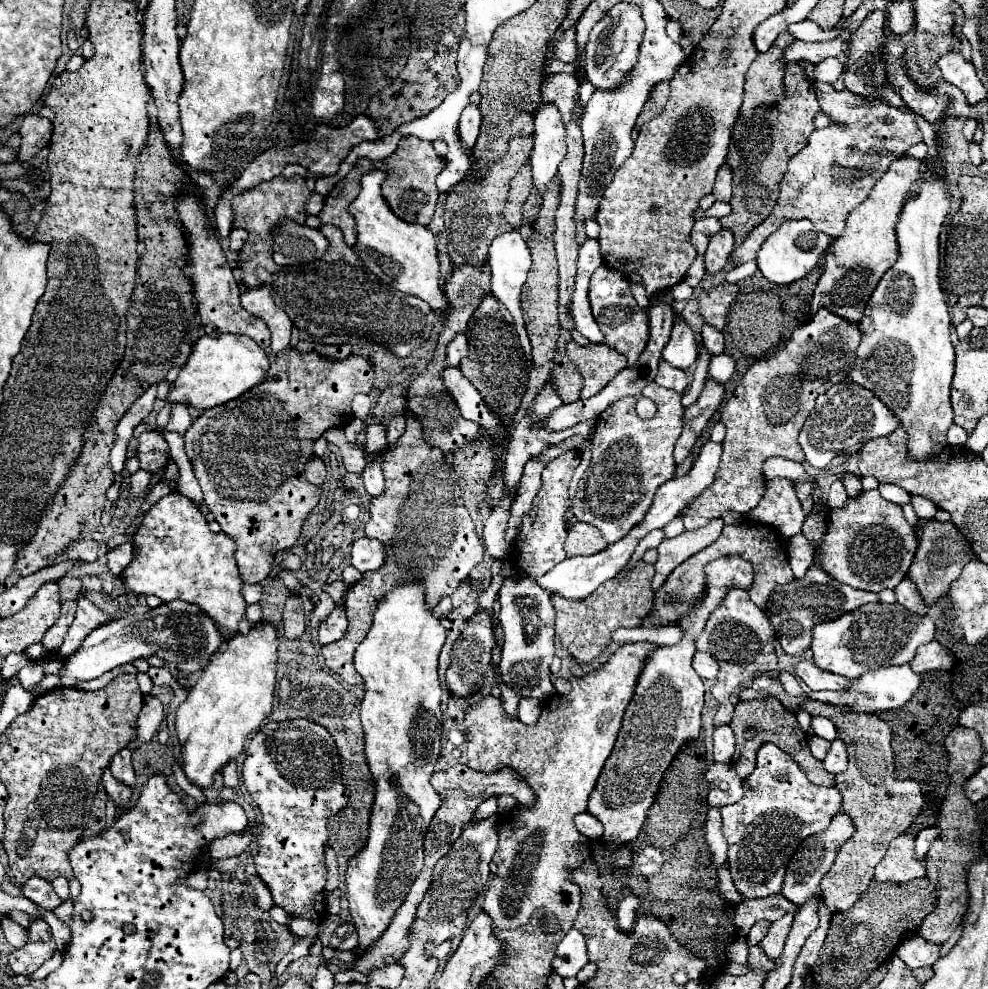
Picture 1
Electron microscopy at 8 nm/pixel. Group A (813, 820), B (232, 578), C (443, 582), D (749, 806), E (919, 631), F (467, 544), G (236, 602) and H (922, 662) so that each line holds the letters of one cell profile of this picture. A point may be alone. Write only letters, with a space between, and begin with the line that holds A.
A D
B G
C F
E
H

